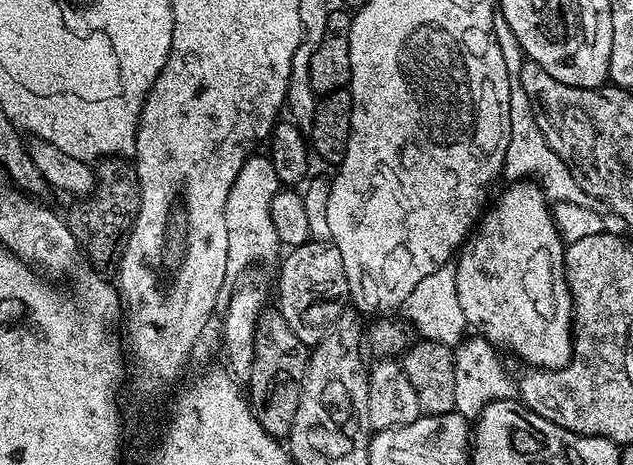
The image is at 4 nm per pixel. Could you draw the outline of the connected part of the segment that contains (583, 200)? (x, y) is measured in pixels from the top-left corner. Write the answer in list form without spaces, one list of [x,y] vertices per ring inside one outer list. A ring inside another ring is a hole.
[[[510,81],[511,89],[511,135],[504,156],[503,176],[507,180],[517,181],[538,175],[540,187],[545,196],[554,203],[570,202],[590,207],[592,198],[577,182],[571,166],[553,151],[545,141],[544,129],[537,117],[535,108],[519,81]]]

